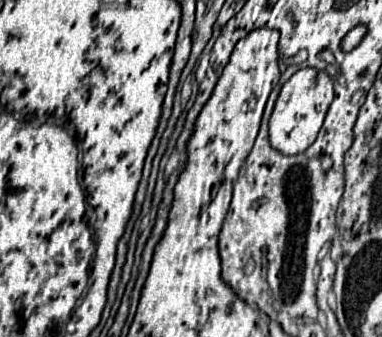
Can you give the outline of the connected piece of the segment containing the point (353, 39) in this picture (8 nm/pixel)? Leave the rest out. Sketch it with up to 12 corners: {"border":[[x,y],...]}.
{"border":[[360,23],[342,39],[342,51],[352,51],[366,35]]}

